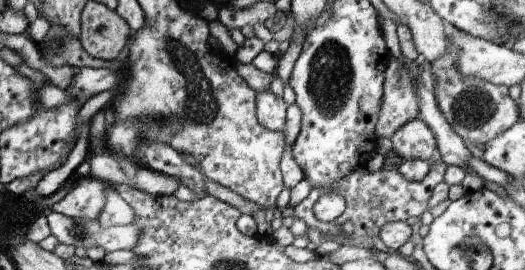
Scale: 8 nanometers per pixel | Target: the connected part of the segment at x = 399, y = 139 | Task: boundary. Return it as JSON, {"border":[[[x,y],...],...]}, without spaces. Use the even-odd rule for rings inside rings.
{"border":[[[421,119],[407,122],[391,136],[393,152],[403,160],[428,160],[437,149],[435,132]]]}

